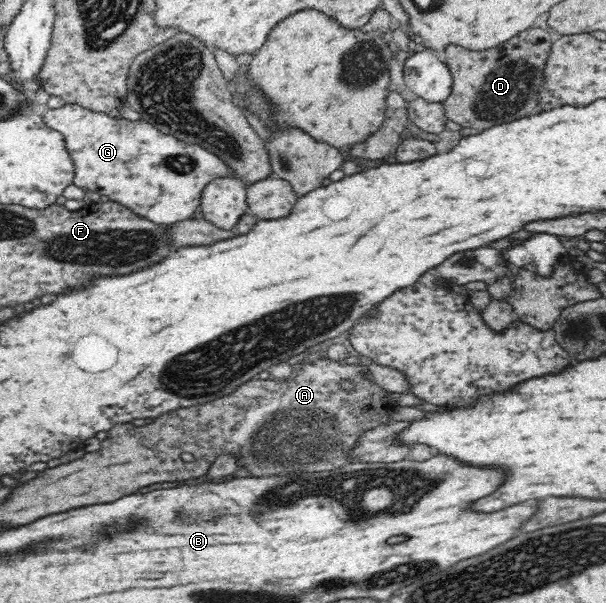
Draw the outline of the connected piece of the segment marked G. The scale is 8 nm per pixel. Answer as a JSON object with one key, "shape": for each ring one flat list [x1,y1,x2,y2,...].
{"shape":[[70,103,48,109,43,123,63,136,73,164,72,183,105,195,153,224,169,226,191,218,200,204,203,188,223,177,239,178,225,160,199,145,183,145,160,132,147,120,114,118]]}

